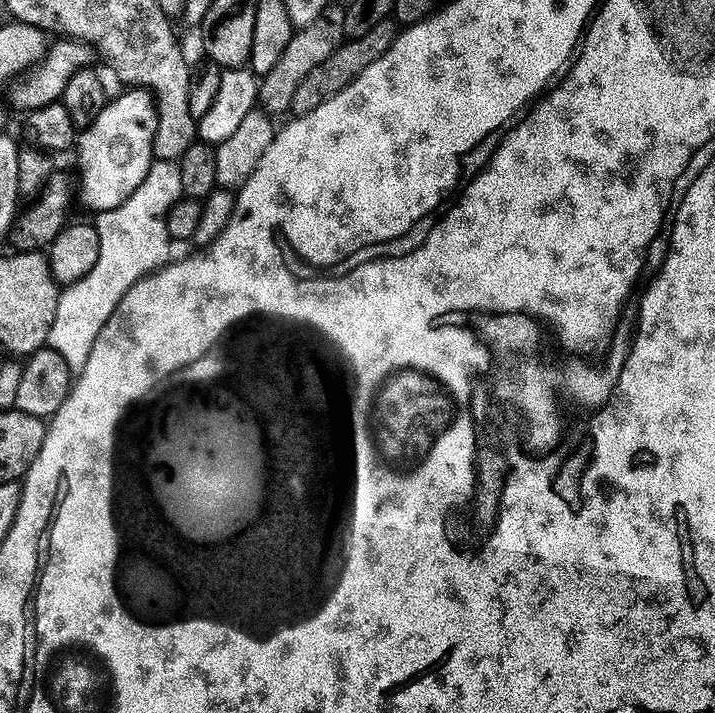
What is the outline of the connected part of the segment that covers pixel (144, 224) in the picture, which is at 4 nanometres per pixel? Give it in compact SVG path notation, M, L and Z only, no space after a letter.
M158 160L149 165L148 172L142 175L142 186L138 186L126 202L95 217L98 262L94 262L94 270L90 270L90 274L67 285L58 298L58 310L54 314L54 326L50 326L47 347L62 354L73 370L86 366L94 338L98 338L102 326L106 326L126 290L130 290L130 286L137 284L143 276L169 263L167 214L182 196L179 163Z

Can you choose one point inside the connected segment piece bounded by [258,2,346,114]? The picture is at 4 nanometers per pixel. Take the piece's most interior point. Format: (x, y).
(310, 46)

